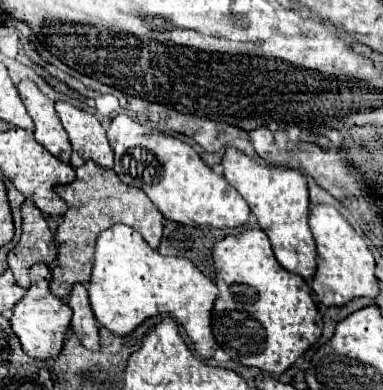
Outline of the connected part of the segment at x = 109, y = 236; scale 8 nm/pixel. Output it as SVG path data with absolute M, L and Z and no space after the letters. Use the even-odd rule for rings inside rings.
M116 223L98 235L88 297L98 323L116 335L132 333L146 317L170 315L184 327L202 359L214 353L216 341L210 331L210 311L218 297L216 283L186 257L166 257L150 249L142 235L128 225Z

